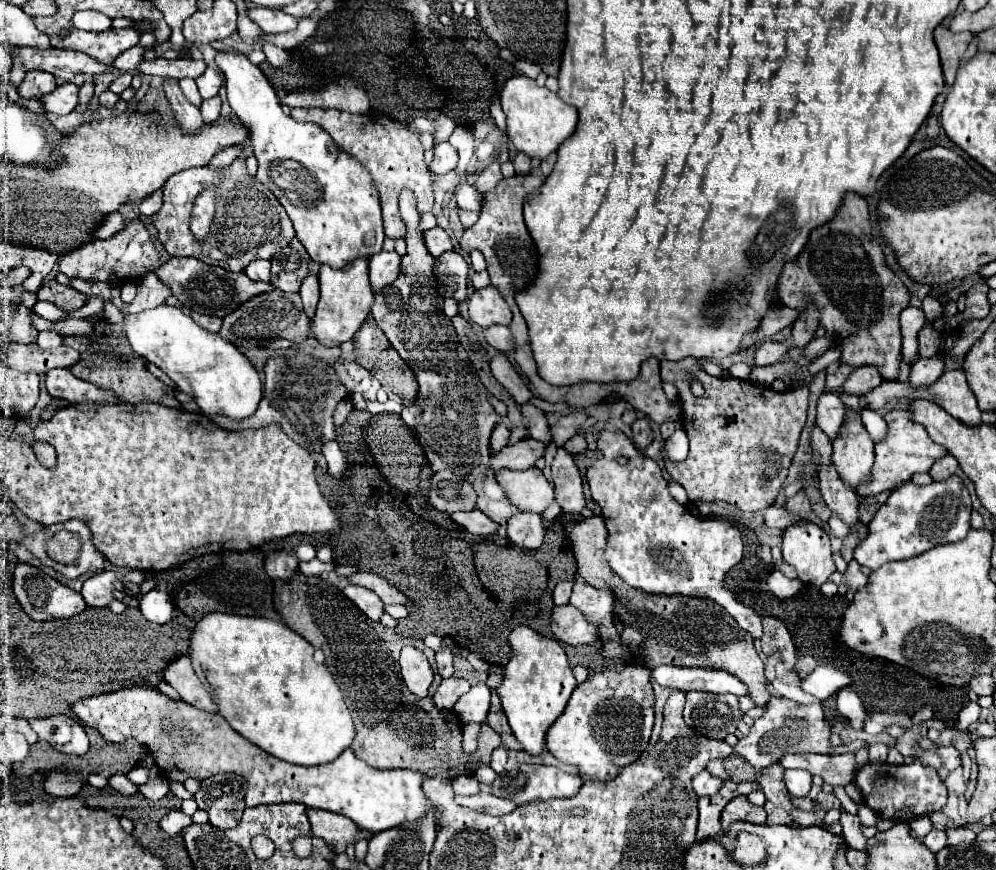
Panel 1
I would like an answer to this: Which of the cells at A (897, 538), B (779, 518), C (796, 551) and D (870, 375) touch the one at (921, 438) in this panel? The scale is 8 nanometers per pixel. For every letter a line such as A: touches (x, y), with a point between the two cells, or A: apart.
A: touches (900, 484)
B: apart
C: apart
D: apart

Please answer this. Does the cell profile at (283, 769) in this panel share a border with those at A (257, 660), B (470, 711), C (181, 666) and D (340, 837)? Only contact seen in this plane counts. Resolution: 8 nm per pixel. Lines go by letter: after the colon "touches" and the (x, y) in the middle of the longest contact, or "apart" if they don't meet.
A: touches (271, 754)
B: apart
C: touches (199, 708)
D: touches (338, 813)

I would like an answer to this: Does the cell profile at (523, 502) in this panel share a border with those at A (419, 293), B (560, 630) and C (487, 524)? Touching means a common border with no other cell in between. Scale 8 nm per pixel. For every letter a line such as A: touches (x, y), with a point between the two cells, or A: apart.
A: touches (506, 494)
B: apart
C: apart

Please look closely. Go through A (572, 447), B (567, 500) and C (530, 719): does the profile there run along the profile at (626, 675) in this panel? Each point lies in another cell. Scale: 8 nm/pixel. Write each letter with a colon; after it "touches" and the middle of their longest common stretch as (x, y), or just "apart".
A: apart
B: apart
C: touches (558, 716)

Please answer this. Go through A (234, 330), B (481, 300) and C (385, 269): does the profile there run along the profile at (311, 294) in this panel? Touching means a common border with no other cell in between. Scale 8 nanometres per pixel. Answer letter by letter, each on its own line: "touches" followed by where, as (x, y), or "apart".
A: touches (303, 307)
B: apart
C: apart

